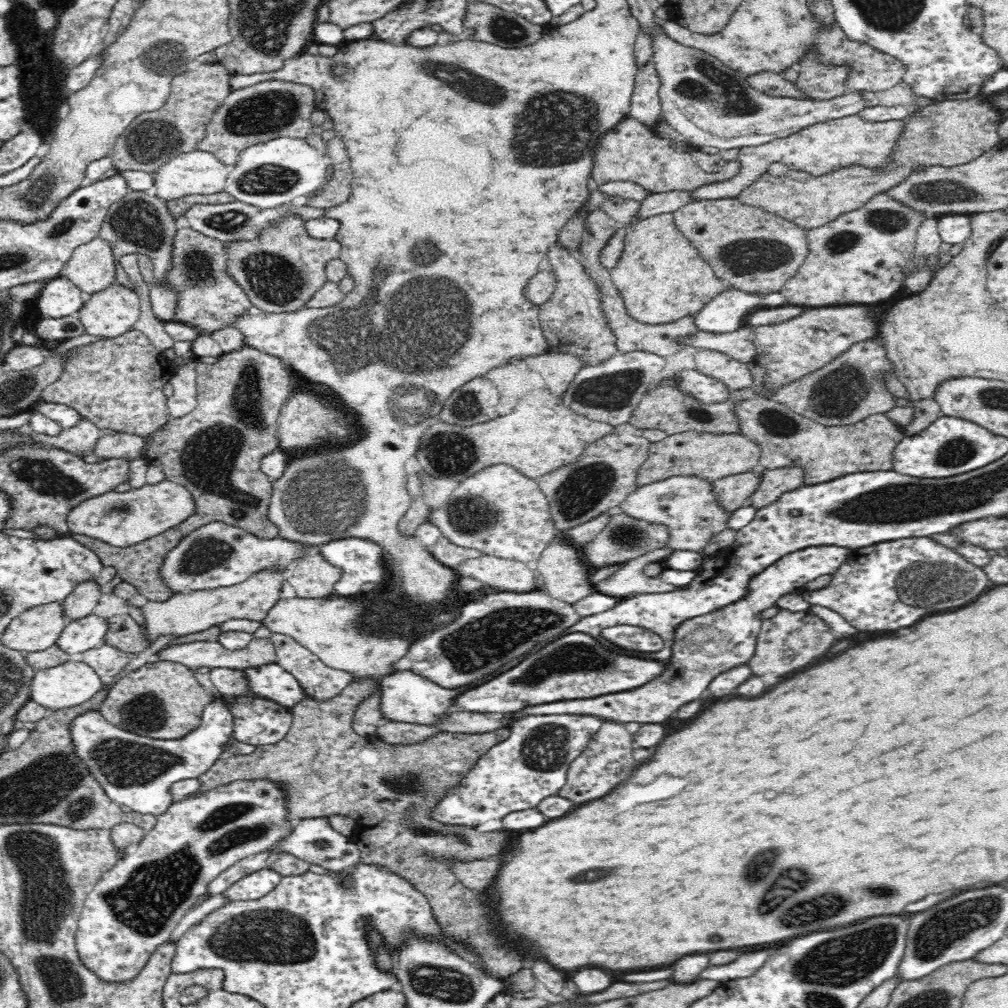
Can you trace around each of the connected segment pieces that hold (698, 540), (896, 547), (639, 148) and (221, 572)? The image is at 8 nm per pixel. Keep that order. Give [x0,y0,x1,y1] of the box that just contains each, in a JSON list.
[[618,476,733,552],[802,537,992,632],[591,117,740,193],[161,522,320,594]]

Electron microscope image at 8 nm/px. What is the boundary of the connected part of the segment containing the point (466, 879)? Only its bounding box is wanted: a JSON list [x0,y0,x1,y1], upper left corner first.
[446,856,500,894]

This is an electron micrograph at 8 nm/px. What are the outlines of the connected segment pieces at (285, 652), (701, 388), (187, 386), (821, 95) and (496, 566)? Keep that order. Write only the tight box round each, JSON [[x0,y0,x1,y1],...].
[[269,633,353,701],[677,369,731,405],[167,360,197,418],[795,51,851,100],[456,555,537,592]]

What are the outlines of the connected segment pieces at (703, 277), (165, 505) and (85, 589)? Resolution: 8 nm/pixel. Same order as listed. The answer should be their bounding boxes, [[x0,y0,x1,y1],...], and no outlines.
[[610,214,727,324],[67,480,196,548],[62,581,100,622]]

